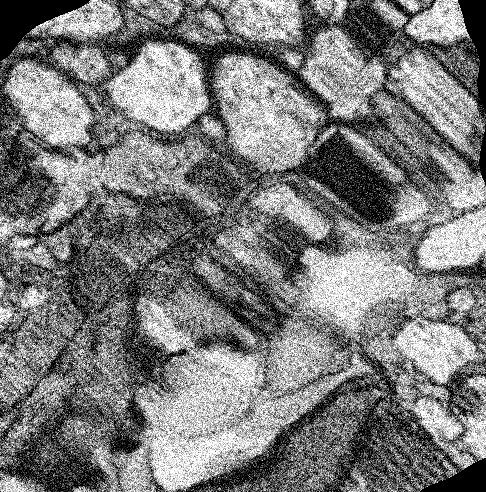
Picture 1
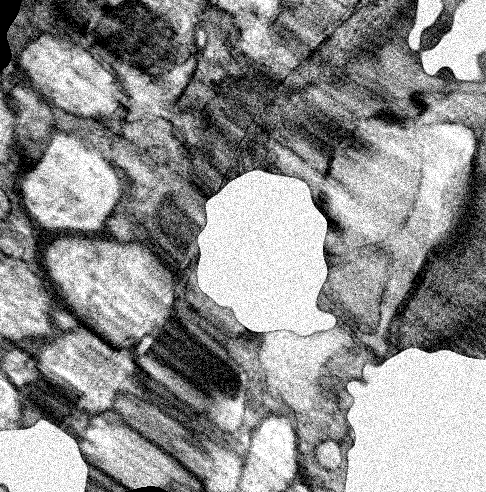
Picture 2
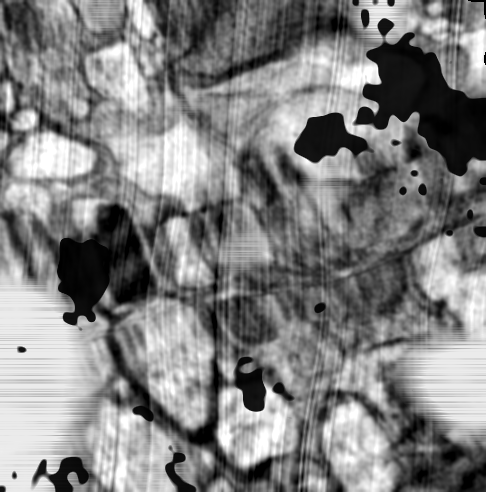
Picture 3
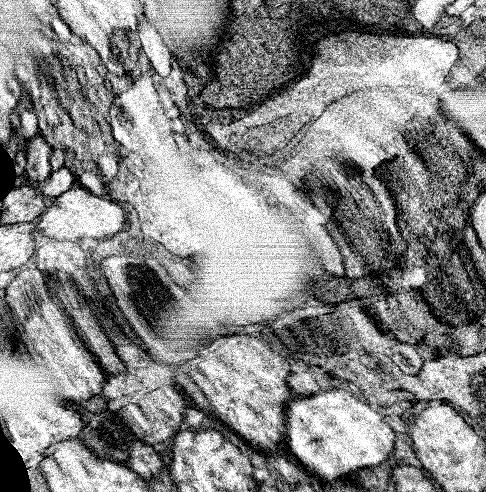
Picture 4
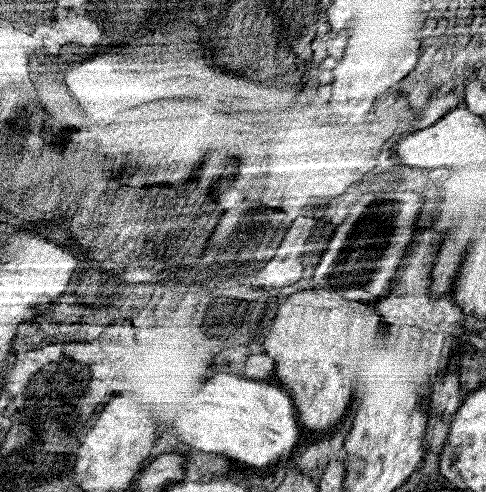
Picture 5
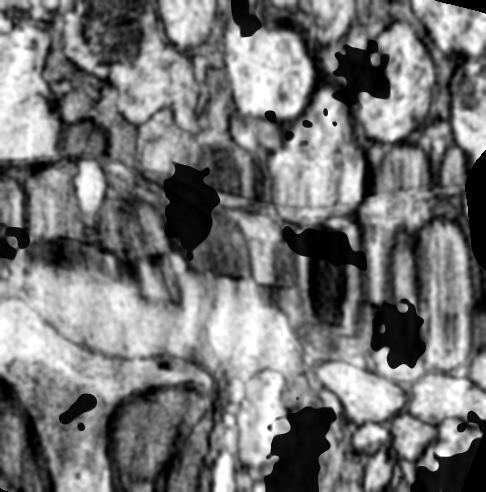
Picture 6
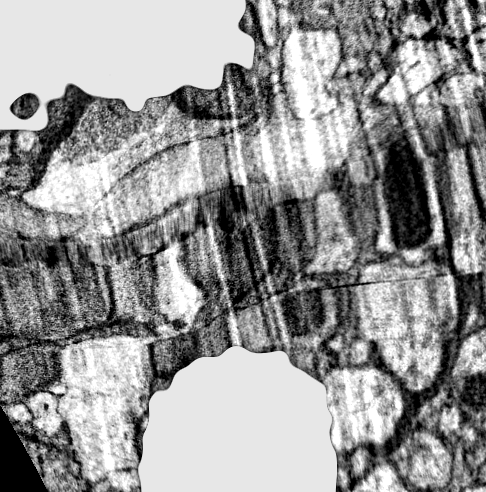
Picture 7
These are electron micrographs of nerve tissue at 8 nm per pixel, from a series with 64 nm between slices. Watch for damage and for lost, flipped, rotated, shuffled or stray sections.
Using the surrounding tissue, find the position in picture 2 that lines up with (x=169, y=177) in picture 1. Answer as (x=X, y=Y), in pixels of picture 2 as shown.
(x=164, y=177)

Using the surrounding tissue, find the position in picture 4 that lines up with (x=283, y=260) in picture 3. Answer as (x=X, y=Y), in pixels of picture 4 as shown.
(x=352, y=272)

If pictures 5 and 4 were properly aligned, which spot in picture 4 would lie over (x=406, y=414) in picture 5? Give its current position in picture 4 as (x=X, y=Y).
(x=185, y=458)

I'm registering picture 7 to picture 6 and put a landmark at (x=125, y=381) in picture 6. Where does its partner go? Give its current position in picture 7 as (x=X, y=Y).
(x=181, y=127)

